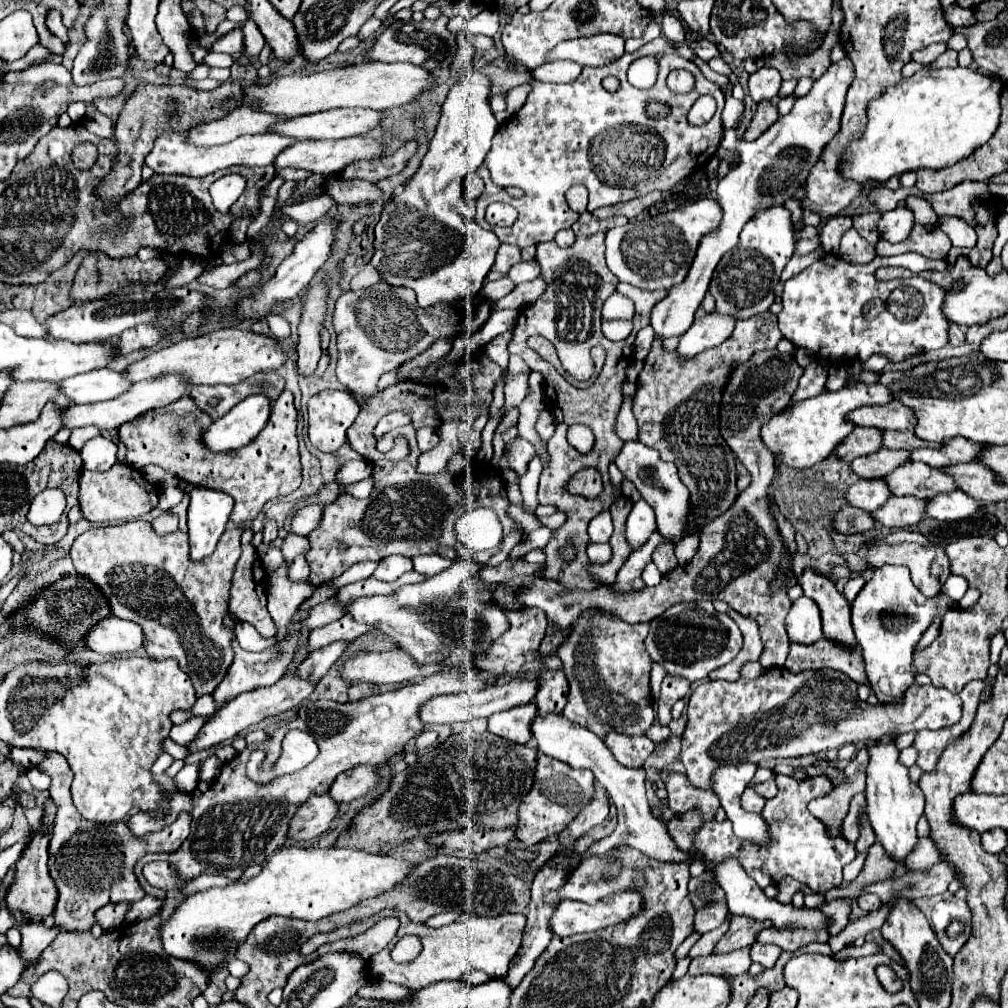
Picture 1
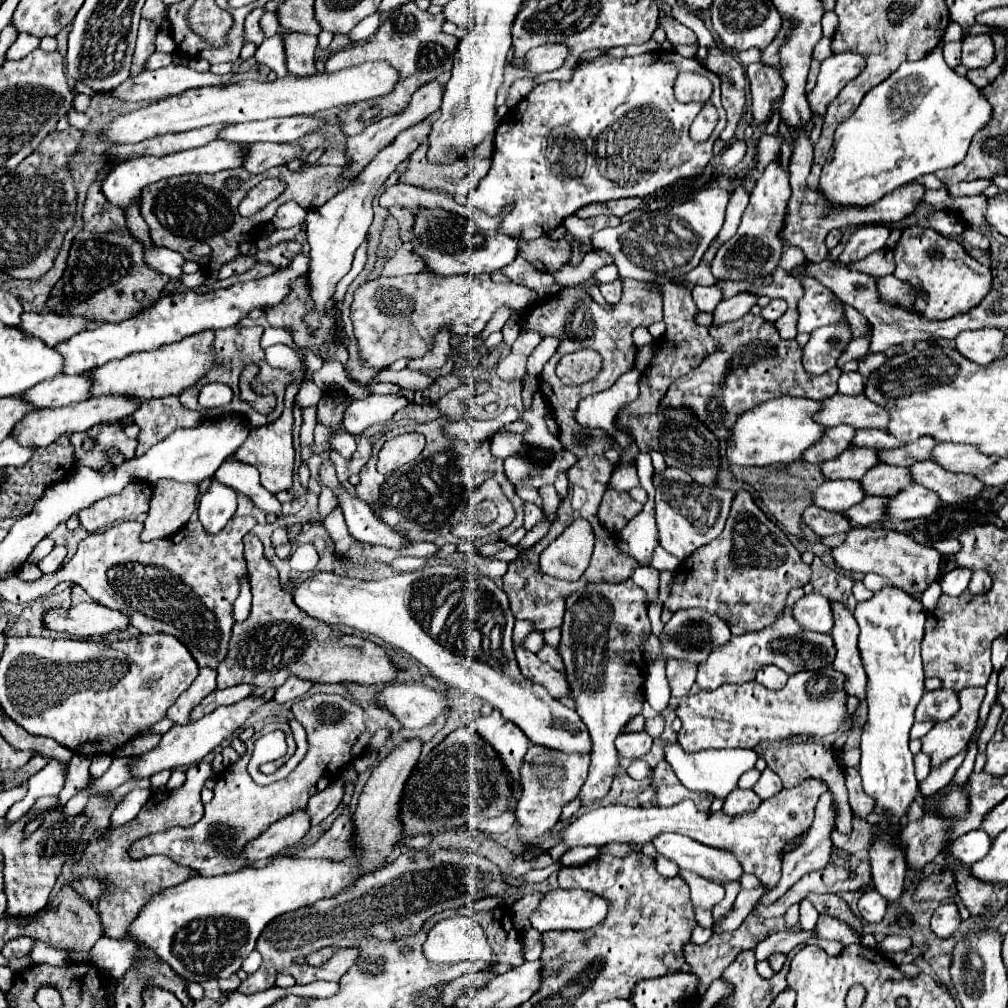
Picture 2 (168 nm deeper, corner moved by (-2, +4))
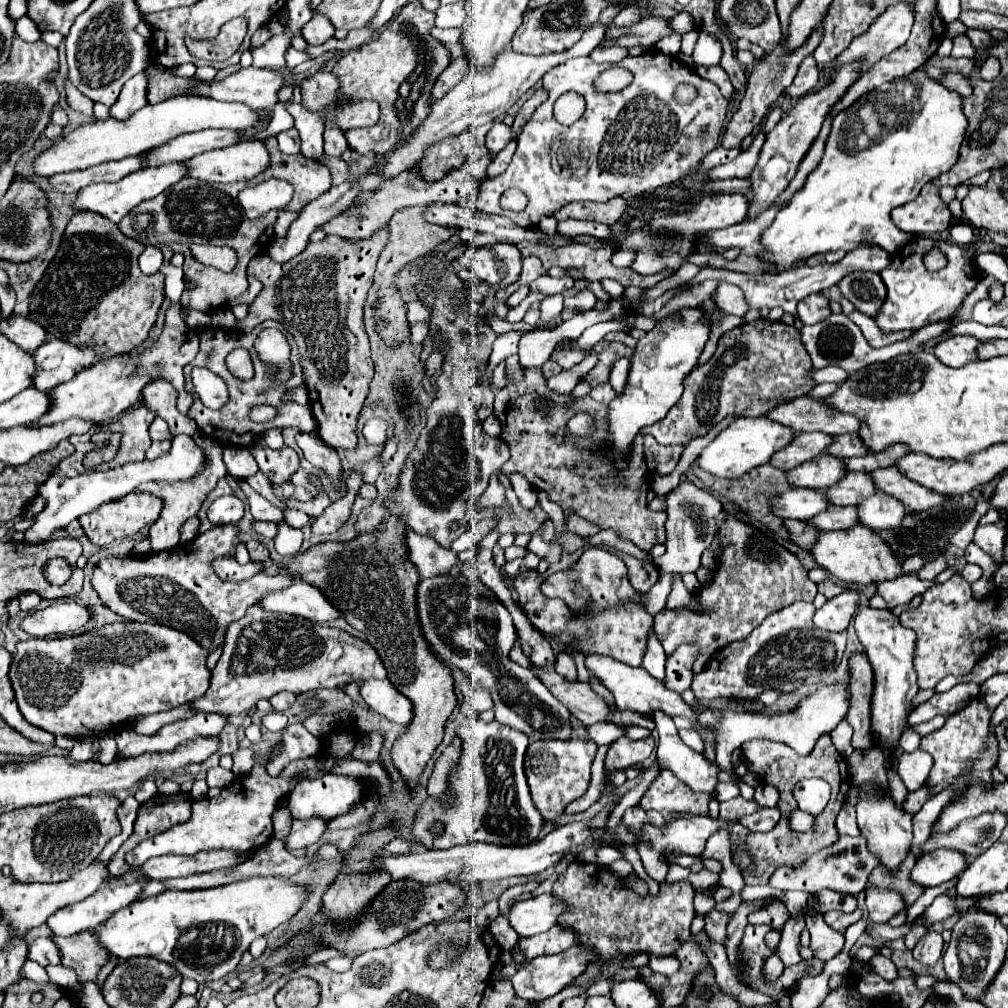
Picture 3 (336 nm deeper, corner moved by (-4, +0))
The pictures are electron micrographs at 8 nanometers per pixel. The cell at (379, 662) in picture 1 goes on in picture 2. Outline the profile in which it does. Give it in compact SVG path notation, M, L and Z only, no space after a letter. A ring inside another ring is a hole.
M248 532L244 538L244 558L250 572L250 584L252 584L252 610L250 616L244 622L234 624L232 638L228 646L228 658L220 662L218 666L218 686L216 690L224 690L236 684L252 684L256 690L250 694L252 698L262 696L270 688L280 688L290 676L298 676L304 680L320 682L320 684L336 684L336 682L356 682L356 684L386 684L394 680L400 672L390 662L388 654L382 646L376 642L370 642L360 636L348 636L340 630L330 628L328 624L304 614L294 602L292 596L284 590L280 590L280 576L276 566L264 556L264 546L258 536Z

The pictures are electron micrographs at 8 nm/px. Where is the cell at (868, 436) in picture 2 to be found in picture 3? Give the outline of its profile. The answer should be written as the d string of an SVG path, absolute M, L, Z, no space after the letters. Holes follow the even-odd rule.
M852 432L852 434L836 436L832 446L826 452L830 452L832 456L838 456L838 458L850 458L850 456L866 456L866 454L870 454L870 448L864 444L860 434Z

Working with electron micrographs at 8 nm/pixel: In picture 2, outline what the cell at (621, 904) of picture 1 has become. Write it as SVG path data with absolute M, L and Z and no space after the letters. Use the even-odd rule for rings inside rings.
M552 890L530 914L530 924L538 932L586 930L598 926L608 914L608 902L586 890Z

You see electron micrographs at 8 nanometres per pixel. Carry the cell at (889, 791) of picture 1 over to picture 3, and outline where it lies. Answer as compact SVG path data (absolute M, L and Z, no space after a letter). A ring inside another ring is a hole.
M862 608L856 614L856 634L868 654L874 670L874 692L872 692L872 736L878 748L882 748L890 768L892 760L898 758L898 742L904 730L908 730L908 716L914 710L912 700L920 686L916 682L914 654L916 654L916 632L902 626L900 618L892 610Z

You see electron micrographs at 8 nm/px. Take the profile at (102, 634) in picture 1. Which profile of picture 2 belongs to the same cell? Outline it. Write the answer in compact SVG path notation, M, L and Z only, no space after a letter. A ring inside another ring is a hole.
M82 602L66 610L48 610L44 626L54 632L64 632L74 638L106 636L110 632L126 630L128 618L118 610L110 610L98 602Z

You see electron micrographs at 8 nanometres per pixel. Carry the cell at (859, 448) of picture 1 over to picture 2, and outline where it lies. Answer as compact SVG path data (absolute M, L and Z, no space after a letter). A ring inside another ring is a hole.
M836 426L836 428L826 428L824 438L812 446L810 450L804 452L804 462L814 462L820 464L824 460L836 458L838 454L842 454L842 450L846 450L850 446L850 440L854 436L854 428L850 426Z

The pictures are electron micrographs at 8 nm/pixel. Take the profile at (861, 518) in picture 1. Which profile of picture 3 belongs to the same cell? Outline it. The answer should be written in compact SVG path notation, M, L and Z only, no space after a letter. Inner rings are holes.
M786 520L784 522L788 532L790 532L790 540L794 544L798 544L800 548L808 548L808 546L814 546L814 542L818 540L818 530L814 530L814 526L802 522L802 520Z

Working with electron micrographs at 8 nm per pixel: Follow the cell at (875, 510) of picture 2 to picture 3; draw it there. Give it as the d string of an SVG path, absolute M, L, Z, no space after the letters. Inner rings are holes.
M830 506L830 510L824 510L822 514L808 520L808 524L816 526L818 530L846 530L858 526L858 506Z

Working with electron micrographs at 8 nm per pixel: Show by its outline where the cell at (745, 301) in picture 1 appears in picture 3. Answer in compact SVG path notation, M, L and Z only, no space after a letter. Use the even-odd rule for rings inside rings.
M858 64L844 66L840 72L836 72L832 76L832 82L826 84L822 90L806 94L804 98L800 98L800 102L796 104L796 108L786 118L782 118L774 126L774 130L768 132L764 148L762 148L762 154L760 154L760 160L758 160L758 166L754 168L754 174L750 176L754 198L750 202L748 220L754 220L758 214L762 214L764 210L768 210L768 206L786 190L786 186L790 184L790 180L796 176L798 164L804 158L808 146L818 136L820 126L822 126L826 114L830 112L830 106L834 102L838 102L838 98L842 98L842 94L848 90L850 84L854 84L858 80L858 72L860 72Z

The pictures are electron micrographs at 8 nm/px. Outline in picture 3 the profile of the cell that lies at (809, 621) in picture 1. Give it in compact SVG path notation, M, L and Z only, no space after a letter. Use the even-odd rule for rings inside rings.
M842 592L814 612L814 626L826 632L844 632L850 618L858 610L858 594Z

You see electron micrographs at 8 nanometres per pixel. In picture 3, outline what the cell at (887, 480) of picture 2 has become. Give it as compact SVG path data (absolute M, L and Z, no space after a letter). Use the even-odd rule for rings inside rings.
M848 472L838 486L830 486L824 490L834 506L858 506L866 498L878 492L872 476L868 472Z

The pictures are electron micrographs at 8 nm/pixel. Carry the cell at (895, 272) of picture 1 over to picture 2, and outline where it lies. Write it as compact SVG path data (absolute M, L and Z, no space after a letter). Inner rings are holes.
M924 226L906 228L902 232L900 244L894 250L894 256L896 256L894 276L902 282L908 282L912 288L920 290L920 296L912 306L912 310L928 320L948 320L956 314L968 312L972 306L980 304L980 300L992 288L990 266L972 258L960 242L942 236L932 228L924 228ZM932 246L938 246L944 252L942 260L932 260L926 254Z

